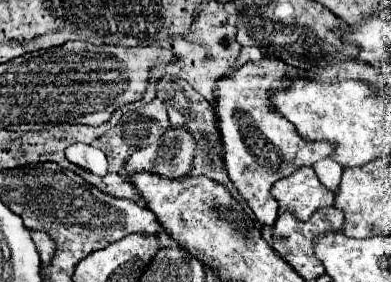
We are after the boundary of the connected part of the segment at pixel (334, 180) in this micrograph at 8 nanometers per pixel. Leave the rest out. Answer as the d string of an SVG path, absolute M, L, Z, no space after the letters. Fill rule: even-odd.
M322 159L322 161L314 163L314 171L316 171L316 177L320 179L320 183L324 187L328 187L330 191L336 191L344 169L336 161L332 161L332 159Z

